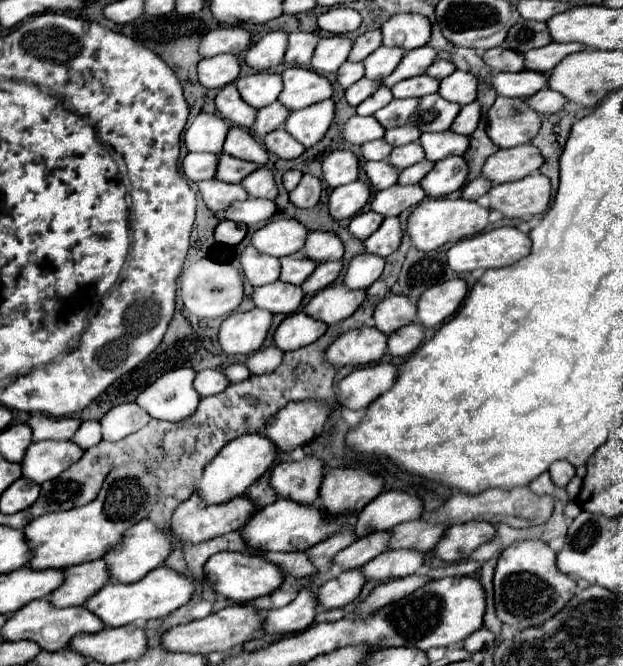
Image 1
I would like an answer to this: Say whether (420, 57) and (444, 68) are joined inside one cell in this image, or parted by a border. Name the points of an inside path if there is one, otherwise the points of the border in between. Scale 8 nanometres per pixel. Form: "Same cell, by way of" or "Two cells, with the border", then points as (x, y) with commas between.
Two cells, with the border (427, 73), (429, 66), (431, 66), (431, 64), (433, 64), (433, 62), (435, 62), (435, 60), (438, 60), (439, 58)

